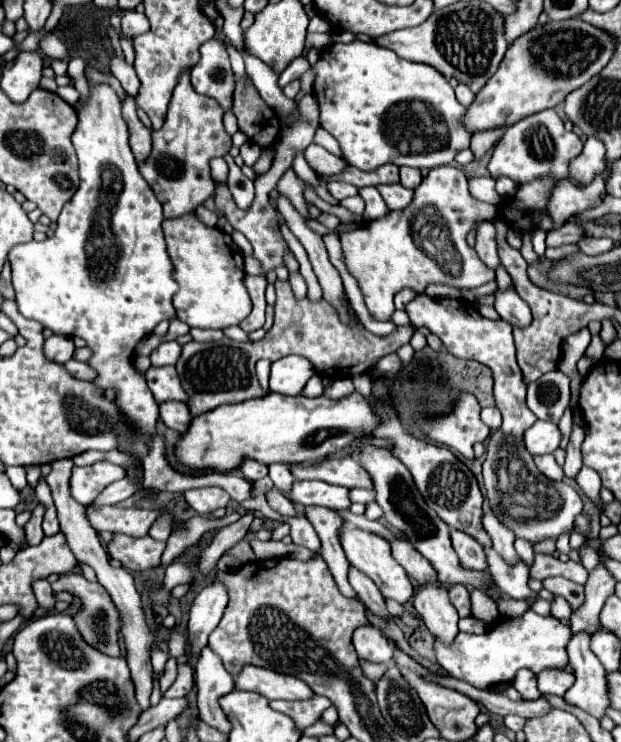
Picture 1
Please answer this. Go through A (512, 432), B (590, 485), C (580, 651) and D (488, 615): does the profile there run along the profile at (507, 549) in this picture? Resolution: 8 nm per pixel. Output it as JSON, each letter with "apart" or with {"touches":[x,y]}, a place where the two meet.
{"A":{"touches":[504,524]},"B":"apart","C":"apart","D":"apart"}

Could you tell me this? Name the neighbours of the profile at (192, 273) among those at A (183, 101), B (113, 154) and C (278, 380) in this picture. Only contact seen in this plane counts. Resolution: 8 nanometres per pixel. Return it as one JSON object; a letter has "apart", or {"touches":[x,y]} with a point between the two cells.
{"A":{"touches":[179,216]},"B":{"touches":[171,270]},"C":"apart"}

